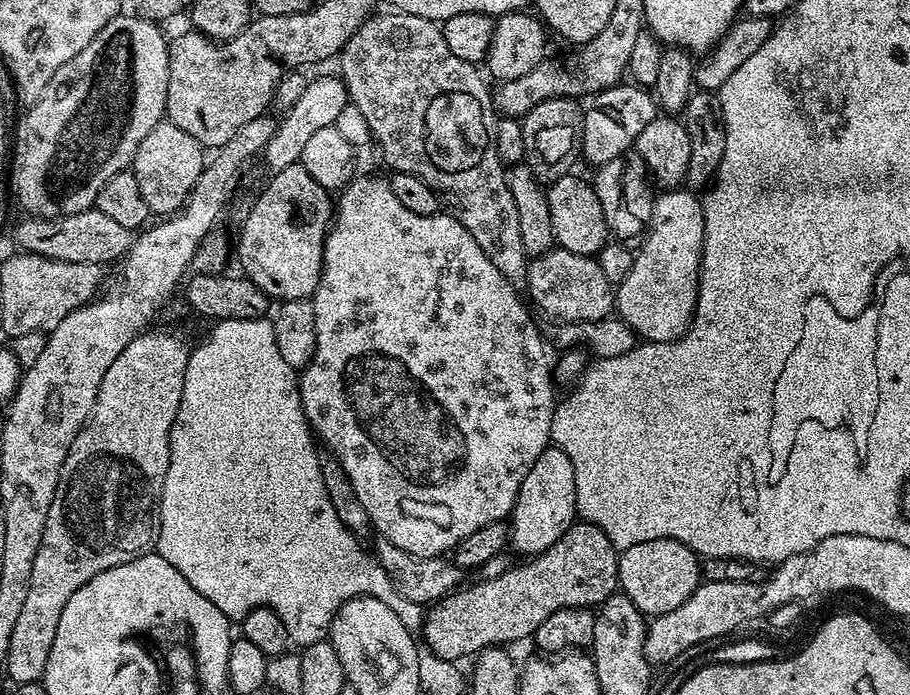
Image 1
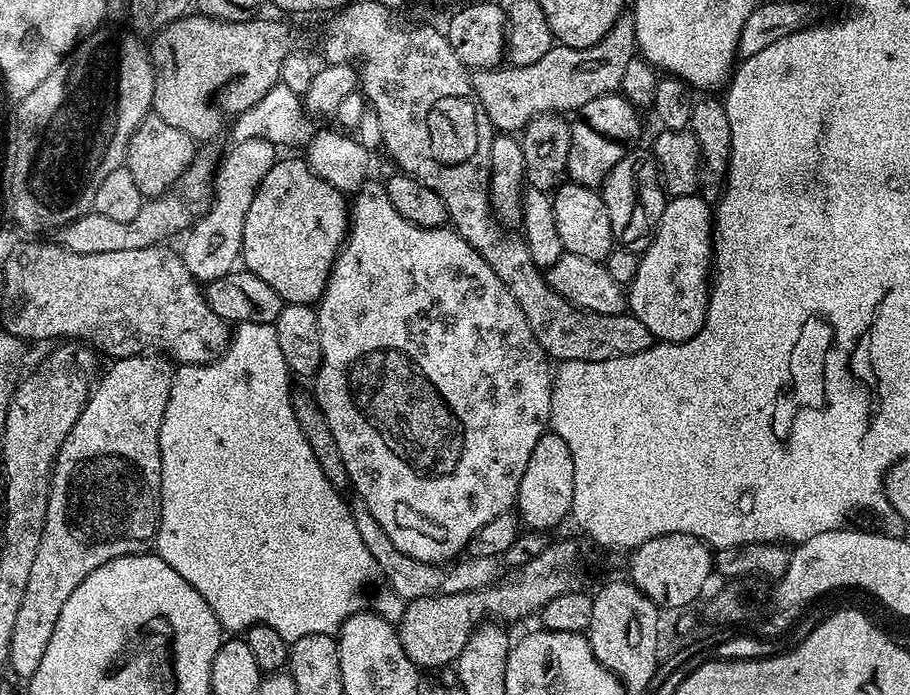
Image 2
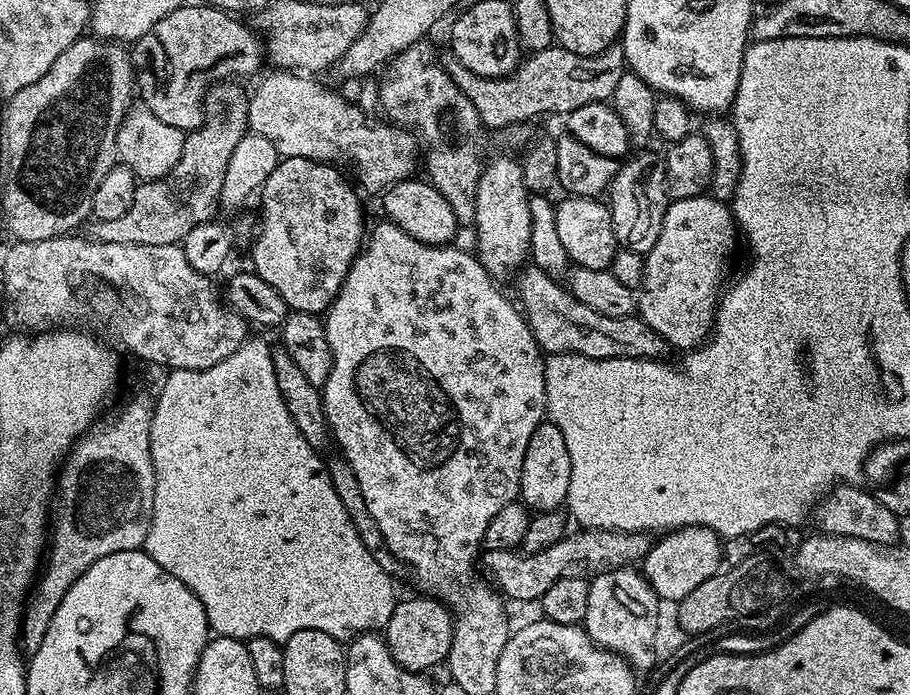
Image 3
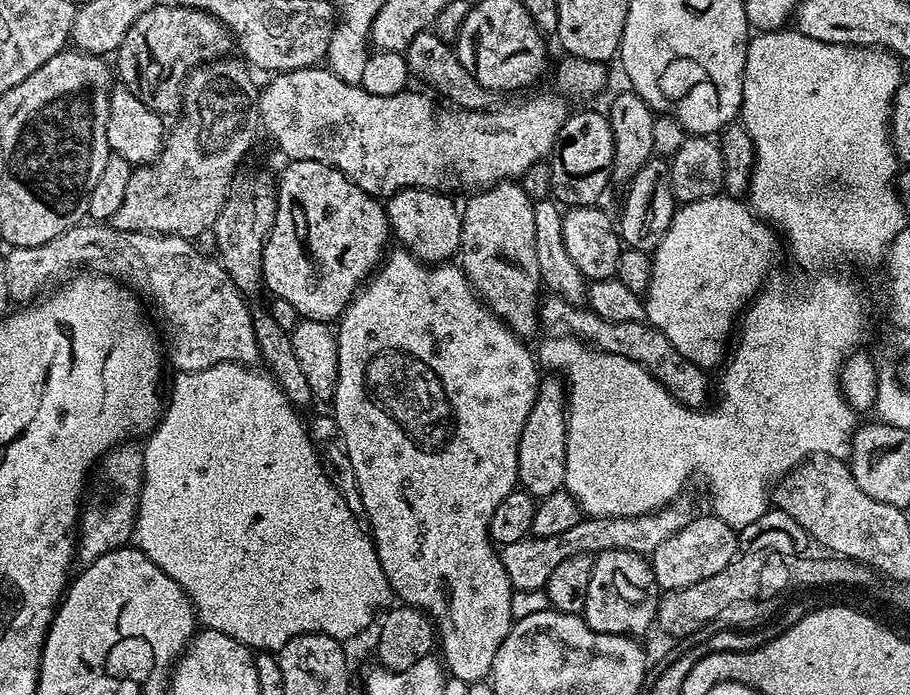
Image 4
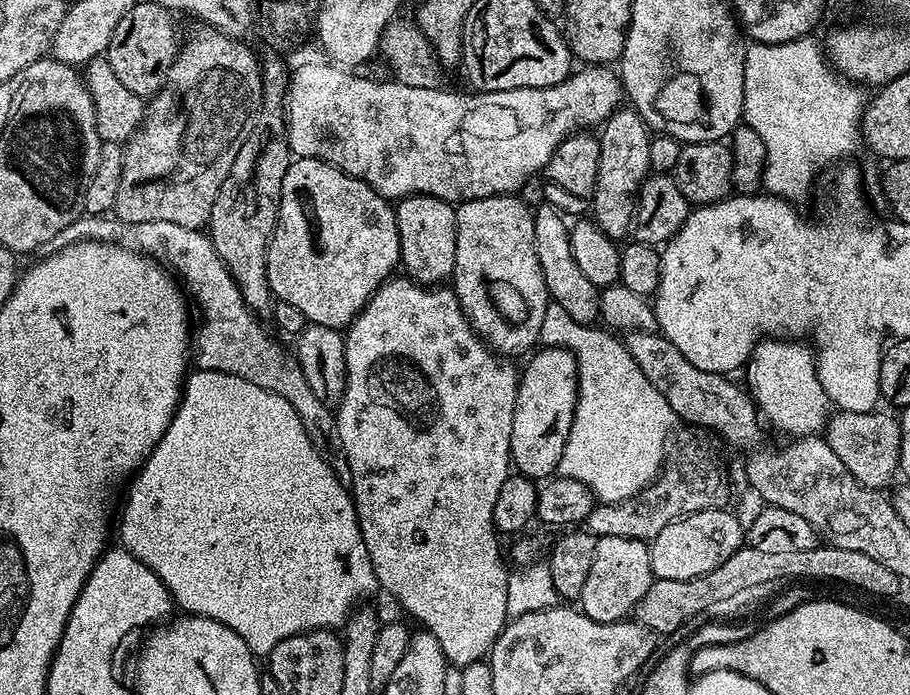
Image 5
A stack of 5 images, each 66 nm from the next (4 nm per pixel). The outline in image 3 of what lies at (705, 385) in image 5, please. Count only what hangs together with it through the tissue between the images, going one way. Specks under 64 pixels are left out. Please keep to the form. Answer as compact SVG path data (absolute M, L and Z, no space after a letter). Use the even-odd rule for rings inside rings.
M529 263L515 277L520 294L519 307L534 334L536 344L545 353L569 352L586 358L634 358L635 360L664 360L670 345L658 330L654 330L639 315L626 318L606 318L598 310L590 310L586 302L578 302L559 279L547 276L538 266Z

